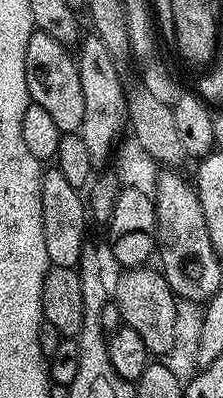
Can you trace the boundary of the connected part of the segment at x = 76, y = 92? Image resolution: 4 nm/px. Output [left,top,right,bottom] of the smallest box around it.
[25,31,83,134]

